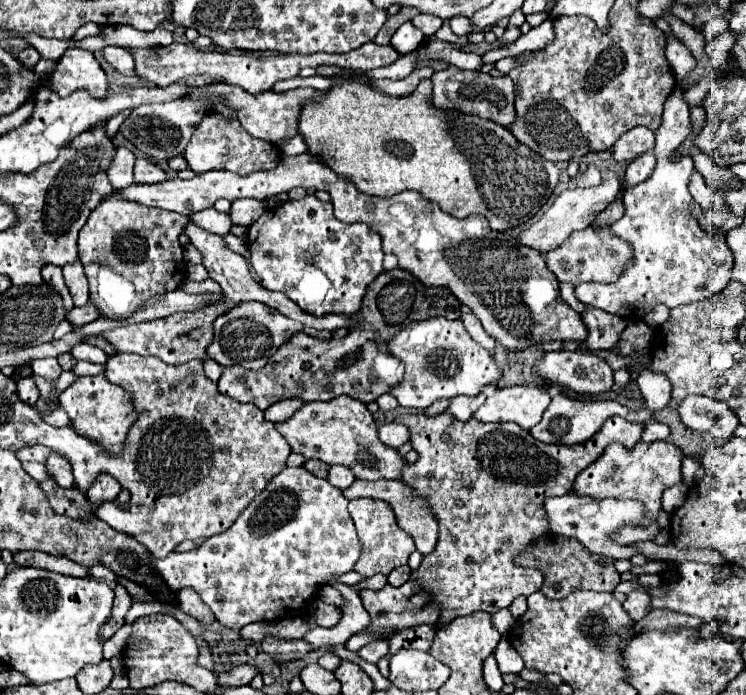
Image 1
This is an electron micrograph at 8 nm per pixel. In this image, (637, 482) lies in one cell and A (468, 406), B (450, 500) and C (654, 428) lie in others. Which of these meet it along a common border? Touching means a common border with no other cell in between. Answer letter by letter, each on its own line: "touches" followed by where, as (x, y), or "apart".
A: apart
B: touches (601, 455)
C: touches (654, 441)

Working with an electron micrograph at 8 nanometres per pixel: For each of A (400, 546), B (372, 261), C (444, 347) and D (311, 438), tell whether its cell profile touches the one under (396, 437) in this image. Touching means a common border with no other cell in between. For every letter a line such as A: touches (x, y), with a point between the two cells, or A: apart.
A: apart
B: apart
C: apart
D: touches (381, 440)

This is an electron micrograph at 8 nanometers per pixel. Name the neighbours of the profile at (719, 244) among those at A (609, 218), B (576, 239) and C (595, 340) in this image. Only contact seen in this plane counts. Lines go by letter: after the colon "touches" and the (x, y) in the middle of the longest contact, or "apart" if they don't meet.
A: touches (621, 216)
B: touches (624, 265)
C: touches (607, 311)

